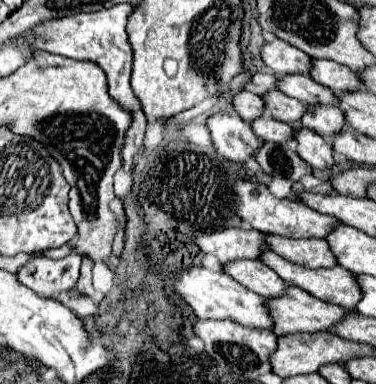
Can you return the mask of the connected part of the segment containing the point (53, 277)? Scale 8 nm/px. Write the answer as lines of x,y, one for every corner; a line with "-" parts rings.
72,253
58,261
36,257
22,265
16,275
22,285
40,297
52,297
54,293
70,291
76,285
80,275
80,255

